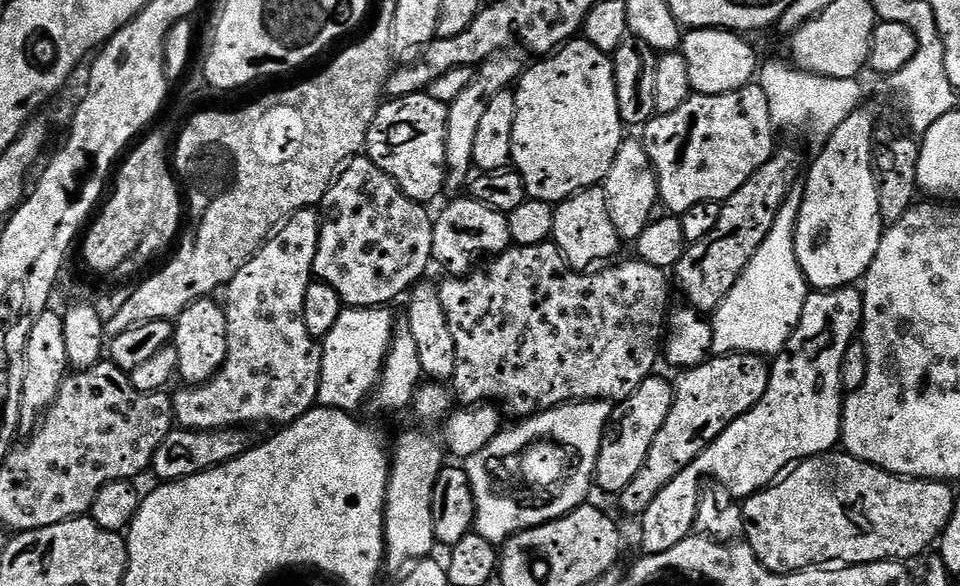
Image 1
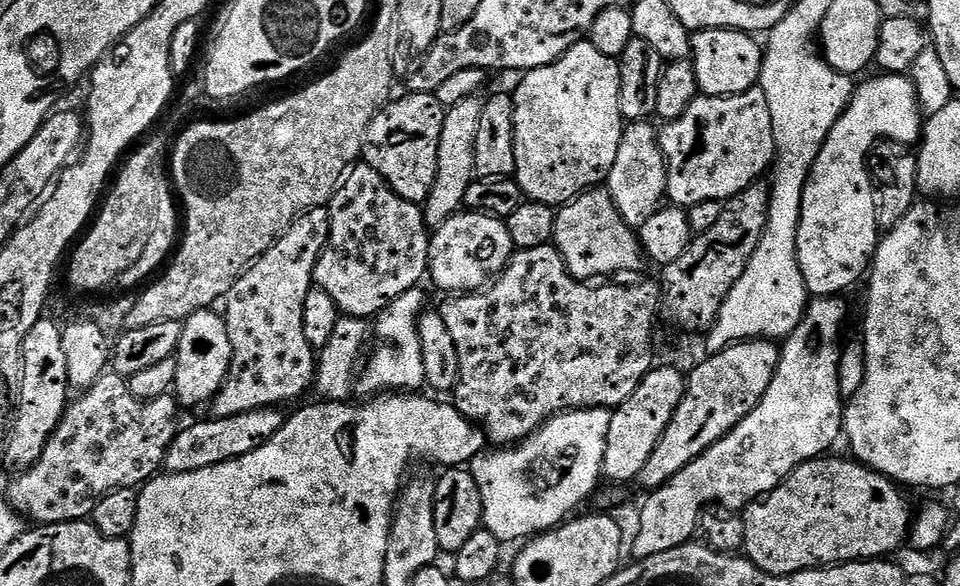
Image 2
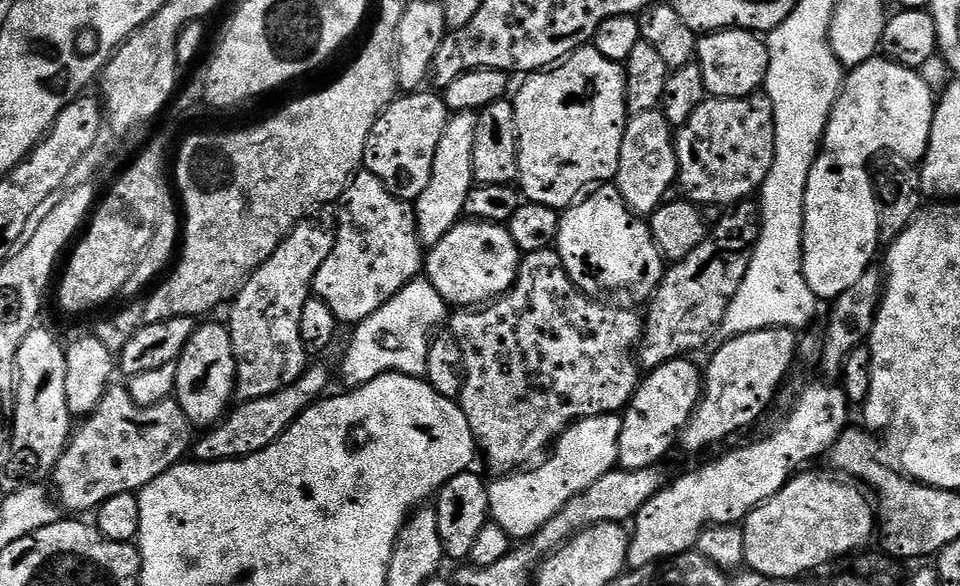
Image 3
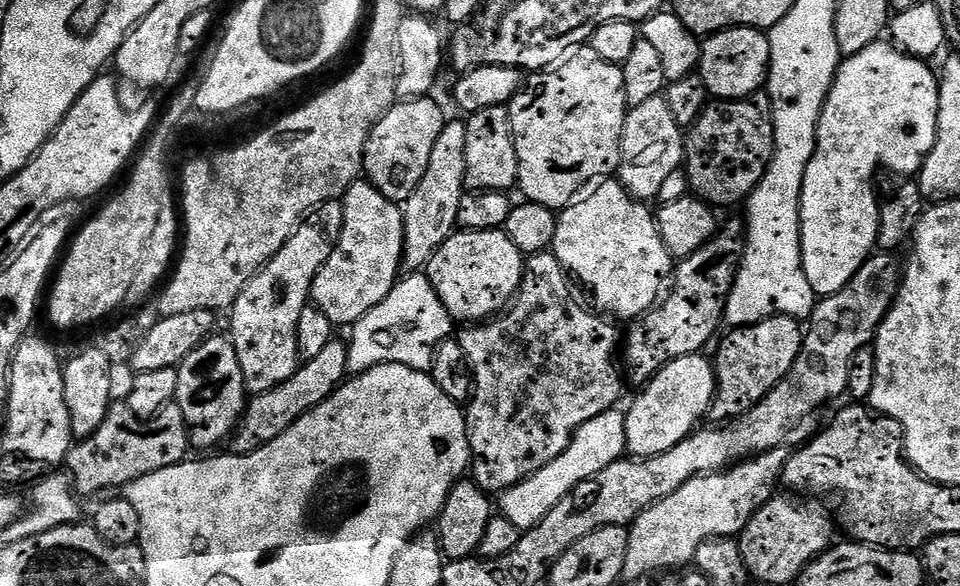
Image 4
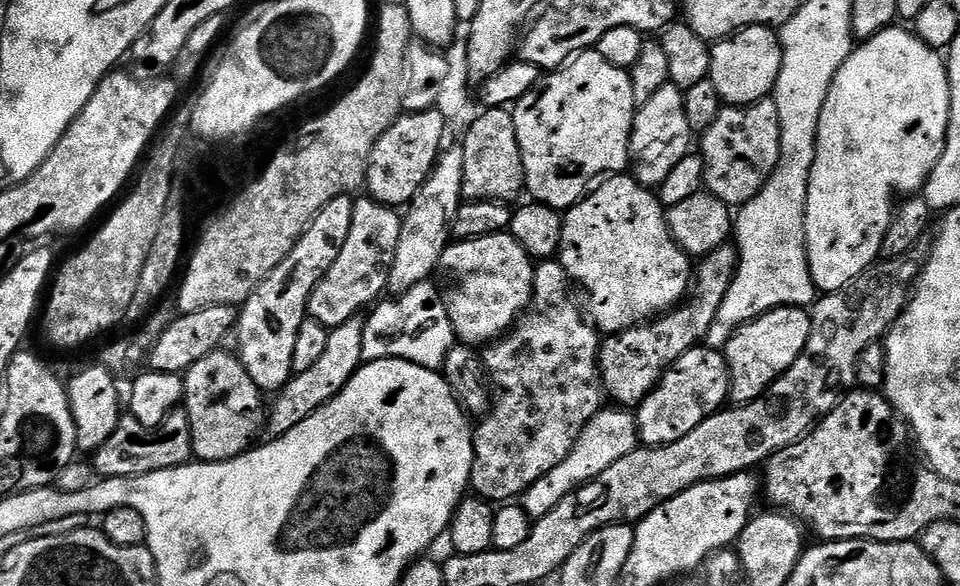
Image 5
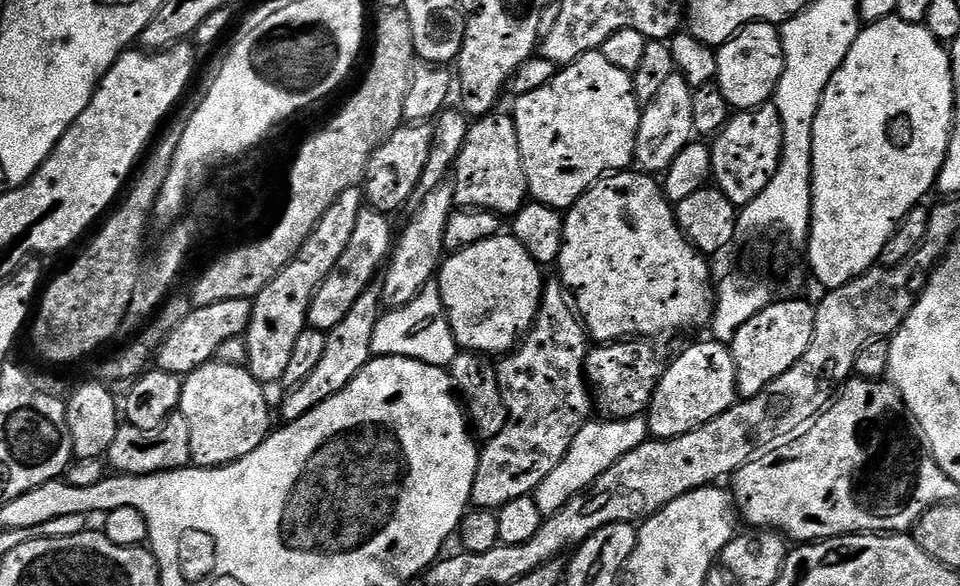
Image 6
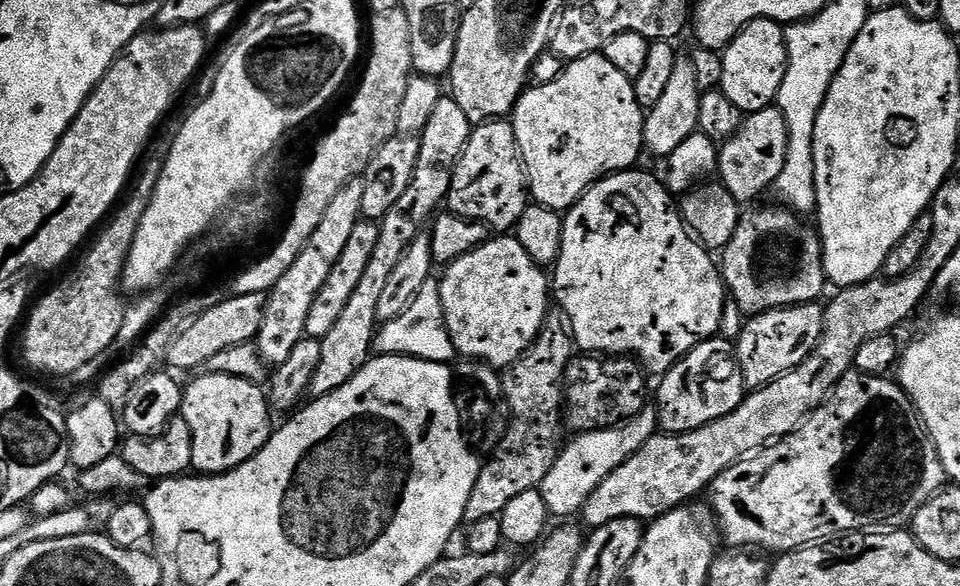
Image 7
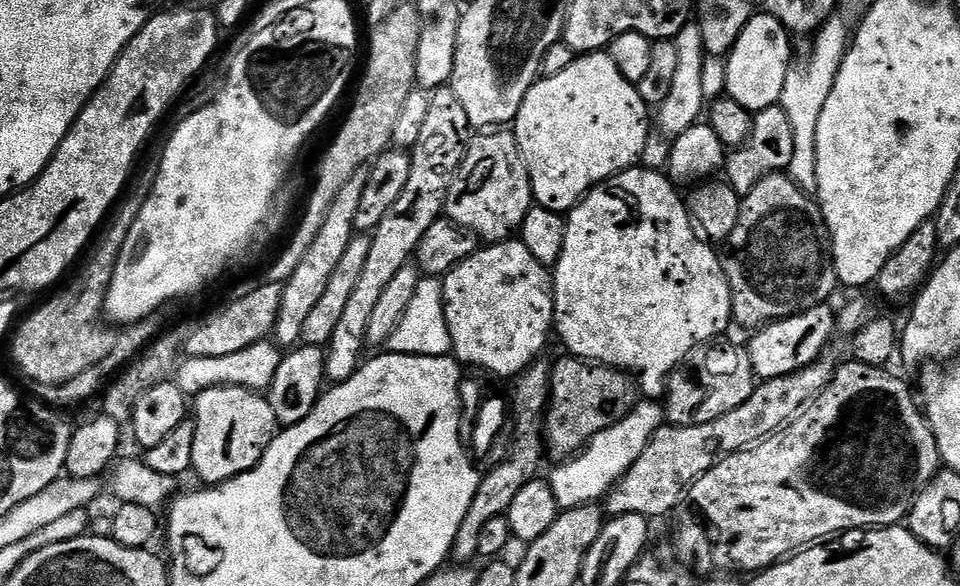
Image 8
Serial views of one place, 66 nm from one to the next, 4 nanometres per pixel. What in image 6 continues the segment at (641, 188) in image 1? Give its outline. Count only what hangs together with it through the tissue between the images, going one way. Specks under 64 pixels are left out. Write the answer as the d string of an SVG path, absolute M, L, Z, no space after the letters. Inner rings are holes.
M671 76L662 85L658 98L650 102L640 113L640 129L636 139L635 163L645 173L663 174L667 172L670 162L682 154L684 147L694 140L694 89L687 84L684 77Z

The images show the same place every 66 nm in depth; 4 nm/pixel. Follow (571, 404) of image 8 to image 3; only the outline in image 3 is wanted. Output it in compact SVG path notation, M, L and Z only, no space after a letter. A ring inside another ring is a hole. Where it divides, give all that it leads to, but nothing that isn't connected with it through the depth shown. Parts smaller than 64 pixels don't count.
M755 199L741 200L733 204L723 213L719 221L711 225L704 241L690 250L681 260L675 261L660 279L660 285L650 297L648 312L644 316L644 334L638 345L638 364L641 369L651 370L671 360L687 357L688 352L696 352L704 348L719 333L720 323L728 309L728 303L738 294L738 286L742 286L742 278L746 278L746 270L750 266L750 258L760 233L760 206Z

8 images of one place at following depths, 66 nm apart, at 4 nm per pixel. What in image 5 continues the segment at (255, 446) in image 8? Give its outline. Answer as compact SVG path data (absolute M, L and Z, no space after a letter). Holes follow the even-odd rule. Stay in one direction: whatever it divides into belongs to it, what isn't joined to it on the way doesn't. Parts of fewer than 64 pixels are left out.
M217 350L206 354L206 358L198 358L194 366L183 373L184 399L182 407L190 418L190 438L192 439L192 455L197 461L217 464L220 460L232 460L253 447L252 439L256 431L262 428L262 408L260 412L260 399L262 393L254 382L250 382L250 374L246 374L244 363L239 355Z

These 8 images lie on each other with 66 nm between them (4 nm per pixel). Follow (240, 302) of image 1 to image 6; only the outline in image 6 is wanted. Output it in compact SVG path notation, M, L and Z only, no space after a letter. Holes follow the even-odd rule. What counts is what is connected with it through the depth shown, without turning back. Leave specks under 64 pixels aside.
M360 188L346 190L322 214L318 226L306 238L306 242L298 250L298 254L286 267L261 290L252 300L252 317L246 333L248 357L246 367L252 377L265 386L279 385L286 374L286 366L298 342L298 334L302 334L308 322L308 307L322 282L338 266L338 258L350 243L354 226L358 223L358 214L366 207L366 197Z

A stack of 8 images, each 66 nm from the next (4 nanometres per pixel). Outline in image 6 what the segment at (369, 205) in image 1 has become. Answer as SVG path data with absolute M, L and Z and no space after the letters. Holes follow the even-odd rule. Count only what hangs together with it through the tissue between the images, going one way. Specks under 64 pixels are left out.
M371 206L361 210L350 243L346 245L342 258L338 258L338 266L330 270L326 282L318 286L310 302L307 327L328 333L331 328L338 326L338 322L346 318L350 306L354 306L354 302L358 302L358 298L362 298L365 290L381 275L394 251L394 232L392 236L392 224L388 220L391 219L385 213L378 212Z

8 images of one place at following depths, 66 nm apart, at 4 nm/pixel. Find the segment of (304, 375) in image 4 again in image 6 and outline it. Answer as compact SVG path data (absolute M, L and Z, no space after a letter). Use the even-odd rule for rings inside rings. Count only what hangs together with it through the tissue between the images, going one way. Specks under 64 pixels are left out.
M373 282L371 286L350 306L346 313L346 318L338 322L328 331L326 338L326 351L322 354L322 362L318 362L318 367L311 372L310 378L306 378L295 390L287 393L284 405L280 408L281 421L287 422L302 418L314 406L326 402L334 394L338 394L356 377L359 372L366 367L368 361L373 359L372 339L374 338L374 326L378 326L382 315L382 305L380 302L379 283Z

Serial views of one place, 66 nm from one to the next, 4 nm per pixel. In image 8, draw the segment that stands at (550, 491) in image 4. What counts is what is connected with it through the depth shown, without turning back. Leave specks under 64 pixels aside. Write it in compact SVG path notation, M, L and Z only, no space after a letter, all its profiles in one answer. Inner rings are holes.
M637 403L631 414L622 418L622 422L610 426L610 430L602 430L602 434L595 436L580 455L567 462L557 463L552 476L550 475L550 483L560 509L581 508L584 504L603 501L611 492L612 485L627 474L634 462L638 462L638 457L642 455L642 450L646 450L650 438L654 438L654 434L665 423L666 413L659 403Z

